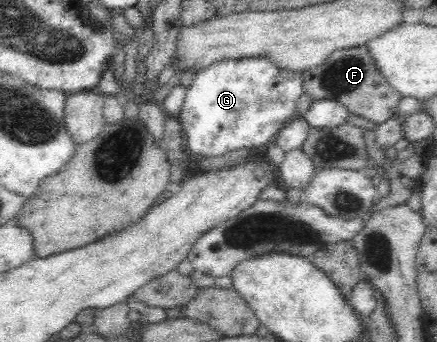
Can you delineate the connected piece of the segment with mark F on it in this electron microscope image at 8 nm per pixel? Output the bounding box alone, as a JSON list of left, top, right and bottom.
[302,45,401,124]

